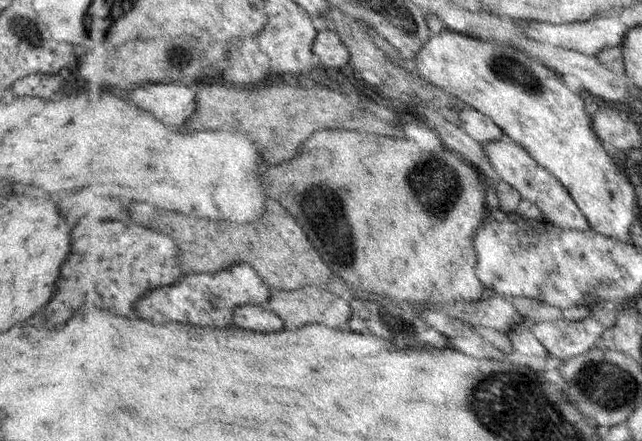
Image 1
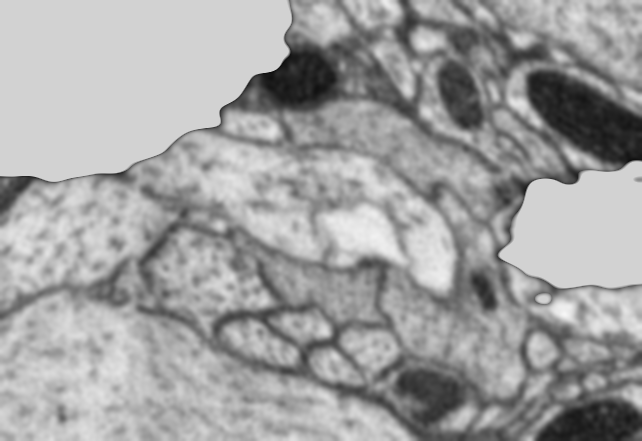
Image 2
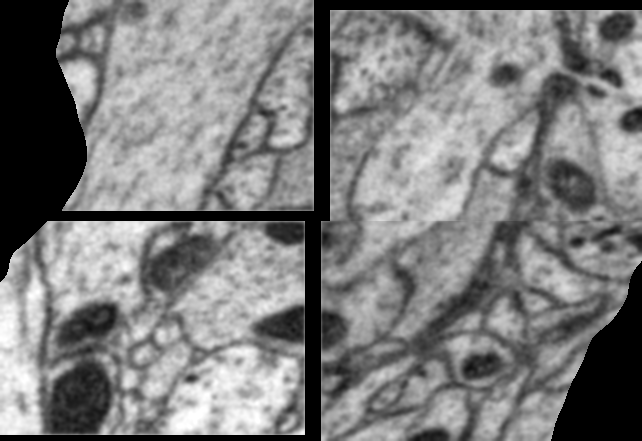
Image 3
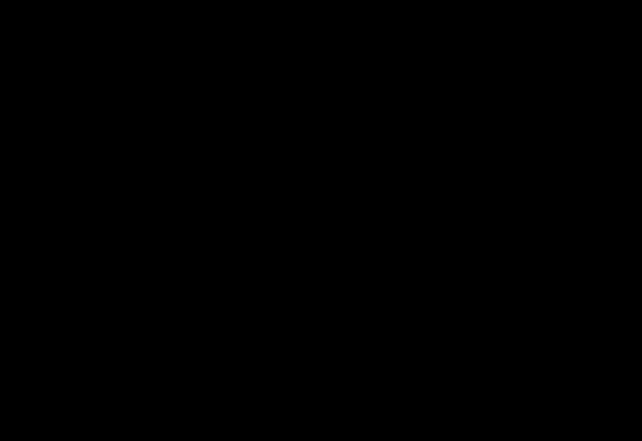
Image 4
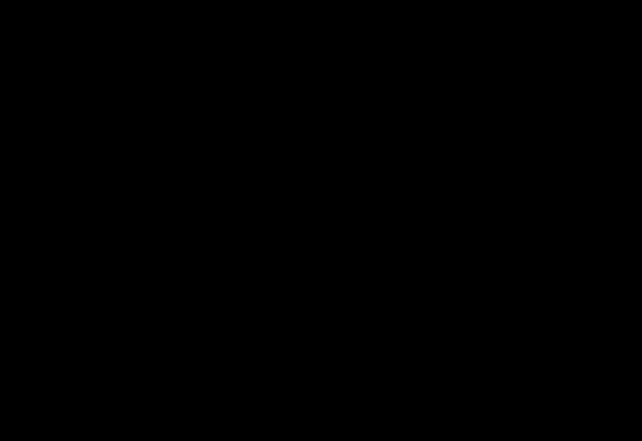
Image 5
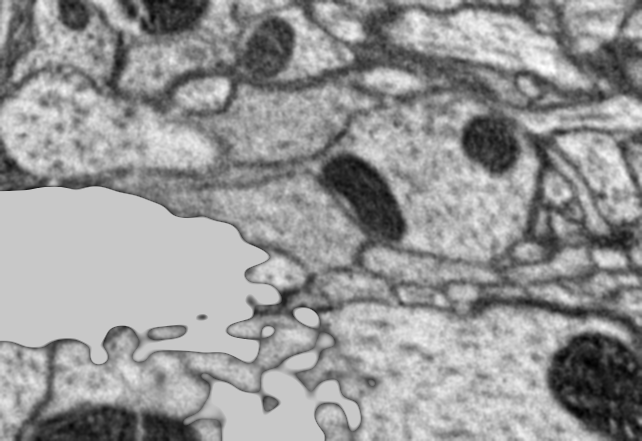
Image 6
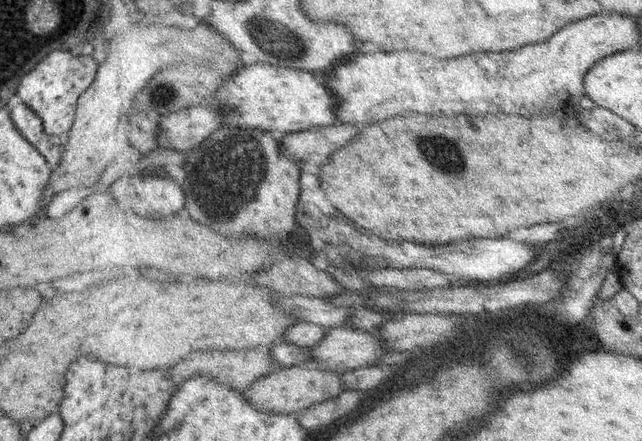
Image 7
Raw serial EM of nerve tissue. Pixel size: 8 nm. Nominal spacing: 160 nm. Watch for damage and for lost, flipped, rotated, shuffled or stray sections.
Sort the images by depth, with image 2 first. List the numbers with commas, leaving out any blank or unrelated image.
2, 3, 1, 6, 7

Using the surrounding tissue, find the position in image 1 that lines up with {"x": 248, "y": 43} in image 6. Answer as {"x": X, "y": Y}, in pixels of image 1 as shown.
{"x": 204, "y": 63}

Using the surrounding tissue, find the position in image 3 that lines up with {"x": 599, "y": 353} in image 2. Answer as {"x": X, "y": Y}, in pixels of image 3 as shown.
{"x": 150, "y": 406}

